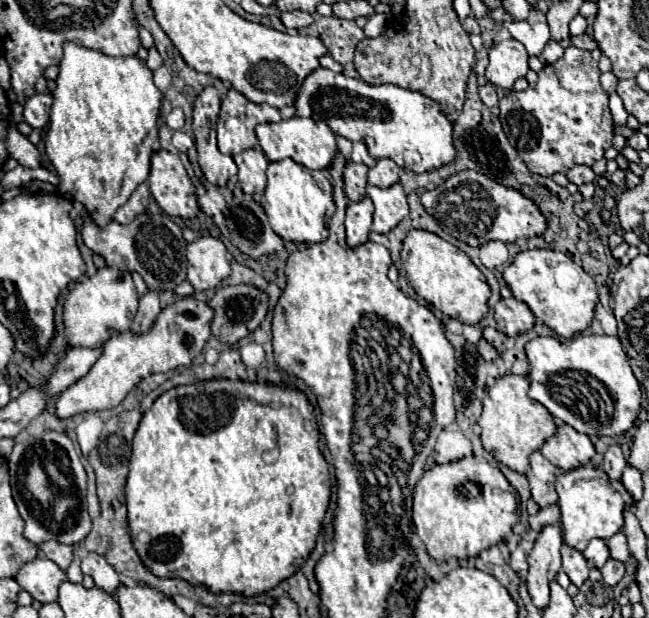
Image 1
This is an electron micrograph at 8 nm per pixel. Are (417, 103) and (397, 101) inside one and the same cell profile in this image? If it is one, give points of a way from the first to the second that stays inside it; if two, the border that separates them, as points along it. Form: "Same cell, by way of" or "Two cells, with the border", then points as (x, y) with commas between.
Same cell, by way of (407, 101)

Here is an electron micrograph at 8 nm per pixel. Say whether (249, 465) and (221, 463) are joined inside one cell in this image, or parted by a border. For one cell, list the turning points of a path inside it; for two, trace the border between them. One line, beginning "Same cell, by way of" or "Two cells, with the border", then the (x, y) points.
Same cell, by way of (235, 468)

